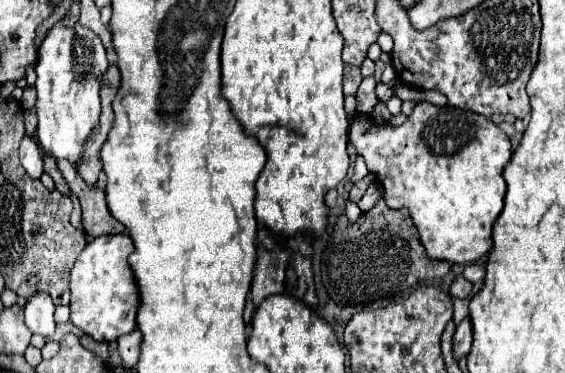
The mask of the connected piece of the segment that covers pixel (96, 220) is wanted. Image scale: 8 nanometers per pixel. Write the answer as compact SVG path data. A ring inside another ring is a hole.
M62 163L58 167L62 177L68 181L70 189L76 193L80 207L82 207L82 227L86 235L100 237L100 235L112 235L112 233L124 233L126 227L118 223L106 205L106 195L98 187L90 187L84 183L84 179L70 167L70 163Z

